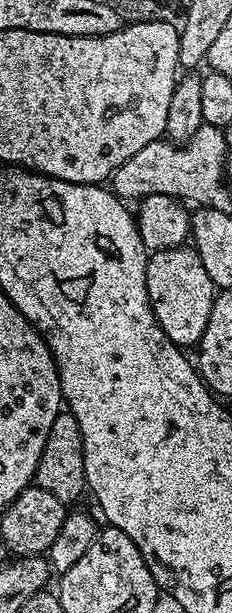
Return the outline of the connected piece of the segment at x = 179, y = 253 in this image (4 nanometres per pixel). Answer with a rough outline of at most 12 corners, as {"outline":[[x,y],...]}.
{"outline":[[197,249],[146,259],[154,318],[179,347],[197,346],[216,286]]}

